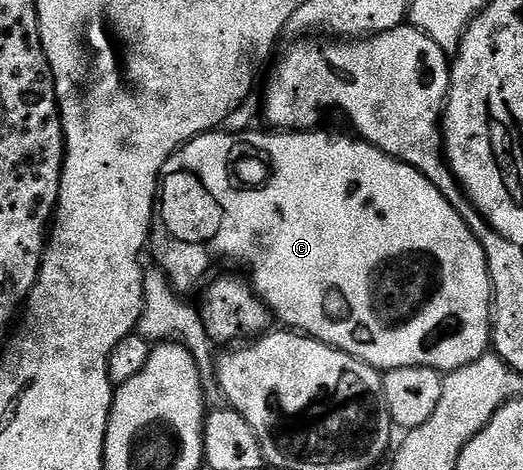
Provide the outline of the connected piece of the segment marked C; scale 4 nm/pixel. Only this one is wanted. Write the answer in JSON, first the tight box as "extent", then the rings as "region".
{"extent":[151,133,493,373],"region":[[[210,133],[195,137],[181,146],[181,150],[165,163],[163,181],[157,184],[155,200],[155,230],[151,235],[152,246],[157,246],[156,266],[164,271],[174,288],[193,287],[205,271],[213,267],[220,255],[229,255],[233,263],[245,263],[253,271],[251,286],[266,304],[274,320],[282,319],[286,328],[310,339],[317,339],[340,351],[348,351],[351,357],[364,359],[367,365],[382,372],[404,367],[430,367],[442,373],[471,365],[491,347],[491,331],[487,326],[487,305],[493,301],[493,286],[485,269],[485,254],[477,246],[477,240],[469,233],[469,226],[446,204],[443,193],[416,174],[398,159],[391,159],[364,141],[349,143],[345,135],[321,135],[325,133],[269,133],[253,135],[242,133]]]}

